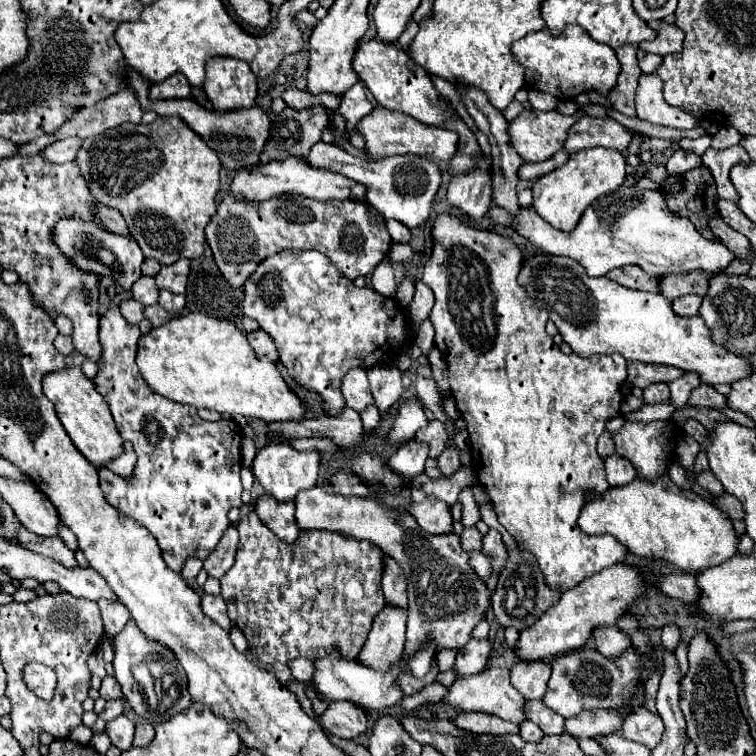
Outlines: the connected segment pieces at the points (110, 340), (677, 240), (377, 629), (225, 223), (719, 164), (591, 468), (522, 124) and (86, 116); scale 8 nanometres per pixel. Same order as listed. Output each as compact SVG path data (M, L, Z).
M110 304L110 308L108 308L104 314L100 314L100 330L98 330L98 332L100 332L100 344L102 344L102 362L100 362L100 370L98 370L96 378L94 378L94 386L96 386L96 390L102 394L102 398L106 400L106 404L110 406L110 412L112 412L112 416L114 416L114 422L116 422L118 430L120 430L120 436L122 436L124 440L130 440L130 442L134 444L136 454L138 454L134 478L130 478L130 480L120 478L120 476L116 476L116 474L112 474L112 472L106 472L106 470L100 472L100 486L102 486L102 492L104 492L104 496L106 496L106 500L108 500L110 506L114 506L114 508L118 508L120 512L128 514L128 516L134 518L138 524L142 524L150 534L154 534L154 538L156 538L158 544L160 544L162 558L164 558L166 566L172 568L172 570L176 570L176 572L180 572L180 568L182 568L182 564L184 564L186 558L190 558L190 556L196 556L196 558L200 558L200 560L206 560L206 558L208 558L208 554L214 550L214 546L220 542L222 534L224 534L226 528L230 526L230 520L228 520L228 516L226 516L228 510L230 510L232 506L242 506L242 500L240 500L240 496L242 496L242 484L240 484L240 442L242 442L242 428L240 428L234 420L224 420L224 418L218 420L218 422L206 422L206 420L202 420L202 418L198 416L196 408L186 406L186 404L176 404L174 400L168 400L168 398L164 398L164 396L152 392L152 388L148 388L148 384L144 384L144 378L140 376L140 370L136 368L136 362L134 362L134 360L136 360L136 340L140 338L140 330L138 330L136 324L130 324L130 322L124 320L124 316L120 314L120 308L118 308L116 304Z
M622 186L616 192L606 194L600 200L596 200L592 206L588 206L586 212L582 214L578 226L574 228L574 232L560 232L560 230L552 228L548 222L544 222L544 220L540 220L540 216L536 216L534 208L520 208L514 222L512 222L512 218L506 216L506 212L500 206L490 206L488 214L496 224L512 228L514 234L518 234L532 246L540 248L542 252L576 260L586 270L588 276L604 276L606 272L614 270L614 268L622 268L626 264L636 264L650 276L688 274L688 272L696 272L696 270L716 276L716 274L724 272L726 266L736 258L734 252L730 252L720 240L702 236L688 218L680 218L680 214L672 212L666 204L666 198L662 196L662 190L642 190L638 186Z
M386 604L374 618L368 640L358 656L370 668L392 668L404 650L408 610Z
M226 196L218 204L216 216L206 226L206 240L216 266L232 286L242 286L256 266L282 250L318 250L350 280L372 272L392 244L384 218L368 202L360 200L308 200L306 196L274 196L264 202L248 202Z
M738 144L726 148L722 152L714 152L710 148L704 152L702 160L704 160L704 166L710 168L710 172L714 176L714 182L718 186L718 196L724 200L738 200L736 190L732 188L732 182L730 182L730 170L736 164L748 164L750 162L748 152Z
M438 212L436 220L432 224L432 258L426 260L426 266L424 266L420 280L426 286L430 286L434 296L436 296L436 304L432 308L432 314L430 314L430 320L432 320L434 330L436 330L434 342L436 342L438 350L442 352L444 362L448 364L450 390L452 390L452 396L454 396L456 406L460 410L460 416L466 422L466 430L470 434L472 468L478 474L480 484L484 486L484 490L488 492L488 496L494 504L494 512L498 516L500 526L504 526L504 530L516 538L520 548L524 548L536 556L538 566L542 568L544 578L548 580L548 586L564 592L564 590L580 584L582 580L594 576L596 572L622 562L628 556L628 550L616 538L612 538L612 536L588 536L588 534L580 532L580 528L578 528L578 516L580 516L582 504L586 504L590 492L604 494L608 490L608 482L604 480L604 462L596 452L596 440L606 430L606 426L604 426L606 420L620 414L620 402L622 402L620 388L626 382L626 360L622 356L616 356L616 354L580 358L575 353L566 355L560 352L560 348L554 344L554 340L544 330L546 322L548 322L548 312L540 312L540 308L534 304L534 300L526 294L526 290L516 280L520 274L520 268L522 268L522 260L524 260L522 250L516 246L516 242L510 236L500 236L500 234L490 232L490 230L478 230L470 224L464 224L460 218L456 218L448 212Z
M522 110L522 114L508 126L510 144L524 156L524 162L548 160L554 152L562 150L566 134L576 120L576 114L564 116L556 110Z
M122 88L110 98L74 112L74 116L66 124L62 124L52 136L56 140L70 136L78 136L78 138L98 136L100 132L108 128L116 128L124 122L138 124L140 118L142 118L140 102L136 100L132 88Z

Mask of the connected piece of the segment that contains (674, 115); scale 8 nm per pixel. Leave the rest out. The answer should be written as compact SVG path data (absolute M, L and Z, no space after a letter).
M642 74L636 88L636 116L650 124L670 126L670 128L694 128L698 120L664 104L662 84L656 74Z

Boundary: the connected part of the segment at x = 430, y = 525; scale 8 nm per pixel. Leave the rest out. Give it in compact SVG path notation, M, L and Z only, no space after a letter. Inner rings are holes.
M426 498L422 504L410 504L408 512L416 518L420 528L430 534L448 534L452 530L450 506L436 498Z

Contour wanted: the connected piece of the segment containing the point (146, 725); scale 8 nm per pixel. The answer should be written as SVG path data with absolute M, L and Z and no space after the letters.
M140 720L140 722L136 724L136 734L134 734L132 744L134 744L134 746L144 746L144 744L148 744L148 742L152 740L152 736L154 736L154 726L152 726L150 722Z

